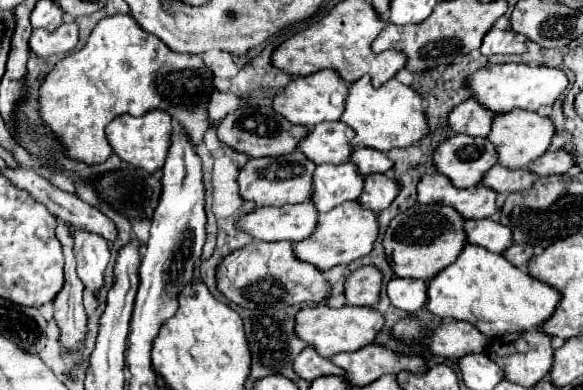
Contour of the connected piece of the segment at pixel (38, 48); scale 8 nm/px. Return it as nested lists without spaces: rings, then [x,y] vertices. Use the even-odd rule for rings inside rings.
[[[62,23],[58,31],[48,33],[48,31],[34,31],[30,37],[30,53],[38,57],[50,57],[58,53],[68,53],[74,49],[78,43],[78,25],[72,23]]]

